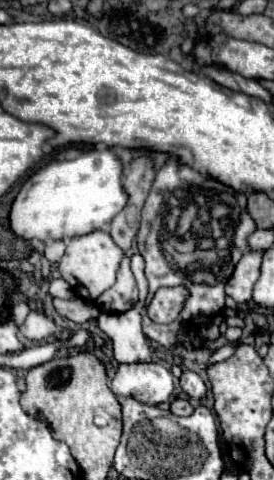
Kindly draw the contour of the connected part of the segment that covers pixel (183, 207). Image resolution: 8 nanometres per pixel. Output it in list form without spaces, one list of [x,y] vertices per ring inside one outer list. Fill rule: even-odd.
[[[169,157],[167,163],[157,171],[151,193],[145,201],[141,213],[141,227],[137,233],[139,253],[145,257],[145,277],[149,281],[149,295],[145,307],[141,311],[143,317],[143,333],[157,341],[159,345],[173,349],[177,341],[177,331],[183,323],[191,319],[191,315],[217,315],[225,311],[225,285],[233,275],[235,265],[249,249],[247,239],[257,229],[253,217],[247,213],[247,197],[235,193],[233,189],[221,185],[215,179],[203,177],[189,165],[181,165],[177,157]],[[183,235],[199,235],[195,237],[195,245],[189,251],[179,251],[181,243],[185,243]],[[183,285],[187,289],[187,301],[179,313],[179,319],[169,325],[153,323],[147,317],[147,305],[153,299],[155,291],[161,287],[177,287]]]

